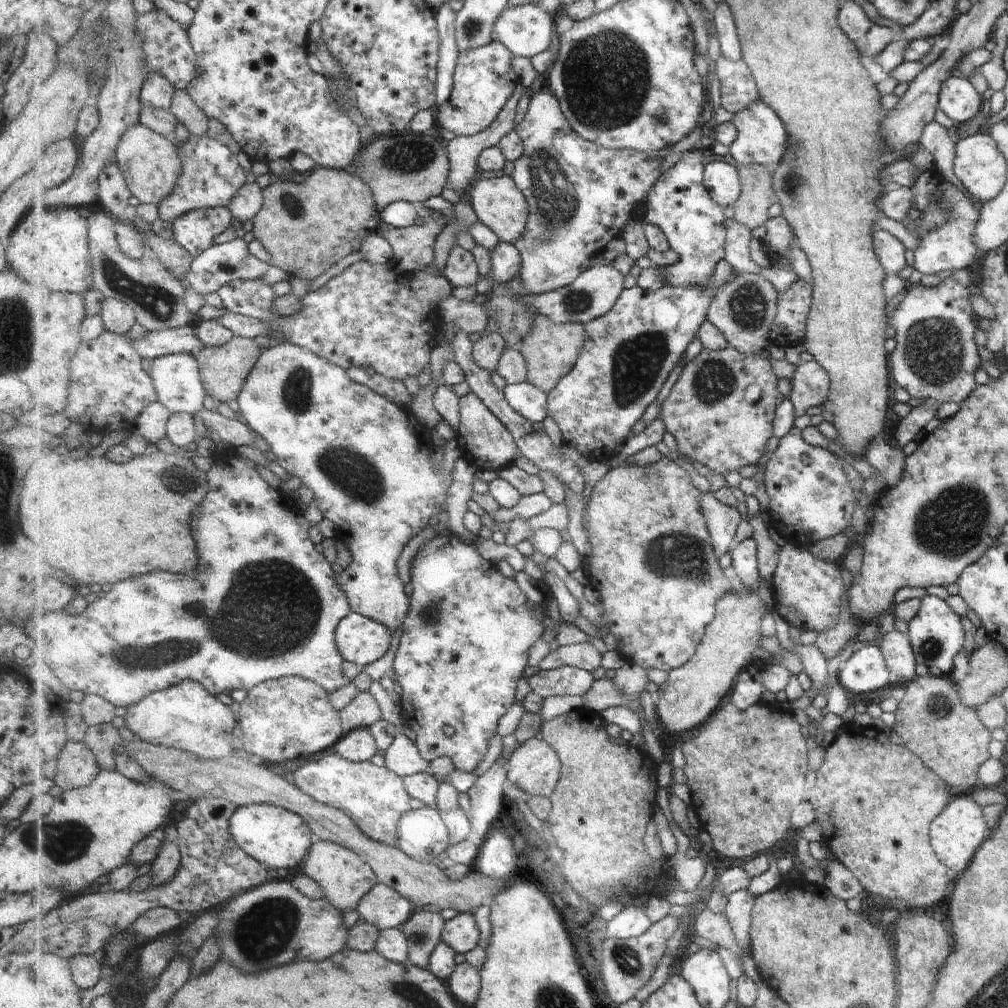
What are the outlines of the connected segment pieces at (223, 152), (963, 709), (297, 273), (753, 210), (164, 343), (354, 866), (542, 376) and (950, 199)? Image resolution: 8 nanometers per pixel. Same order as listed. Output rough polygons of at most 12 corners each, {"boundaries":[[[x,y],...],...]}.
{"boundaries":[[[195,136],[176,146],[184,172],[160,219],[232,203],[247,184],[228,145]],[[948,677],[904,685],[898,743],[951,788],[978,786],[987,728]],[[353,169],[280,179],[252,221],[269,265],[319,278],[382,217]],[[732,156],[741,197],[731,216],[751,230],[770,220],[776,201],[771,173]],[[190,324],[150,331],[133,340],[141,358],[198,354],[204,346]],[[315,843],[301,866],[342,913],[378,884],[351,849]],[[540,314],[520,342],[528,382],[549,394],[573,371],[586,324]],[[939,188],[945,226],[921,234],[912,267],[922,275],[975,269],[981,253],[973,206]]]}

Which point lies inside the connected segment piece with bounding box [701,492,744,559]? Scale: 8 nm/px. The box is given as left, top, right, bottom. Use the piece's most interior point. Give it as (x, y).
(723, 521)

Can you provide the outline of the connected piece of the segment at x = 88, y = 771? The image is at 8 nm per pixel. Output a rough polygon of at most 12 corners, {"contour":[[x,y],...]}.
{"contour":[[83,742],[61,752],[57,791],[90,786],[101,770]]}

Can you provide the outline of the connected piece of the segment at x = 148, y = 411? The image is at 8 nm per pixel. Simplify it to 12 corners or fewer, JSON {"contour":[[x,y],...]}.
{"contour":[[151,404],[135,420],[134,432],[154,449],[167,438],[171,412]]}

